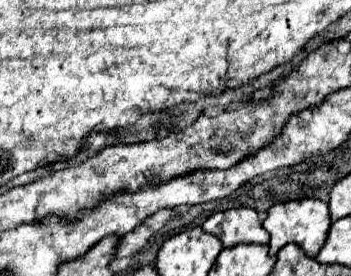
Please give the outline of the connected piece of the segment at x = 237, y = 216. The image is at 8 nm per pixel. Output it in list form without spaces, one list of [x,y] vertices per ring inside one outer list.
[[[232,208],[212,214],[202,230],[216,236],[224,248],[238,244],[268,244],[268,232],[264,230],[258,214],[252,208]]]

